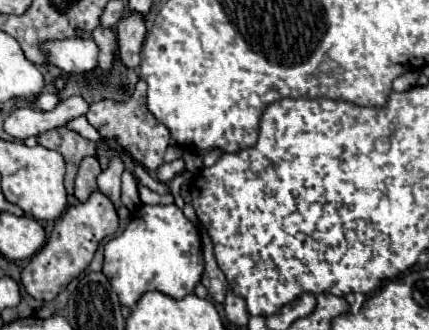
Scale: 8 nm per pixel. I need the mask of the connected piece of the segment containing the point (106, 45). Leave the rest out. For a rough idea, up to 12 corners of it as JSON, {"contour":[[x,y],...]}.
{"contour":[[99,25],[79,31],[99,47],[97,69],[115,67],[115,29]]}

